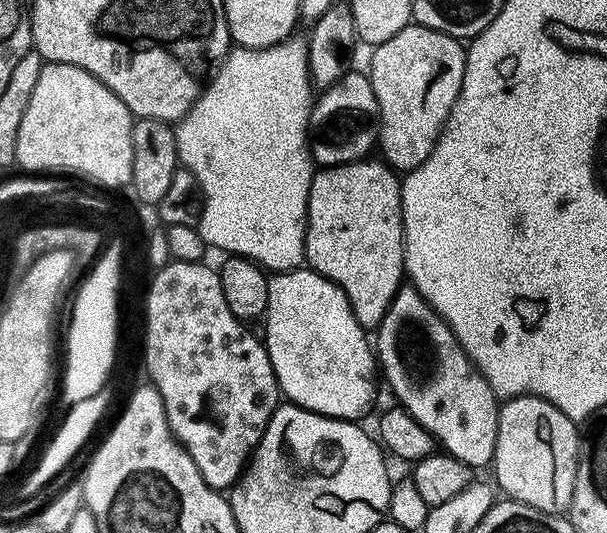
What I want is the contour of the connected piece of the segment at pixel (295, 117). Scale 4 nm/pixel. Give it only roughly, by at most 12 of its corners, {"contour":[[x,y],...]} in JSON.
{"contour":[[308,44],[233,47],[175,125],[205,245],[305,263]]}

